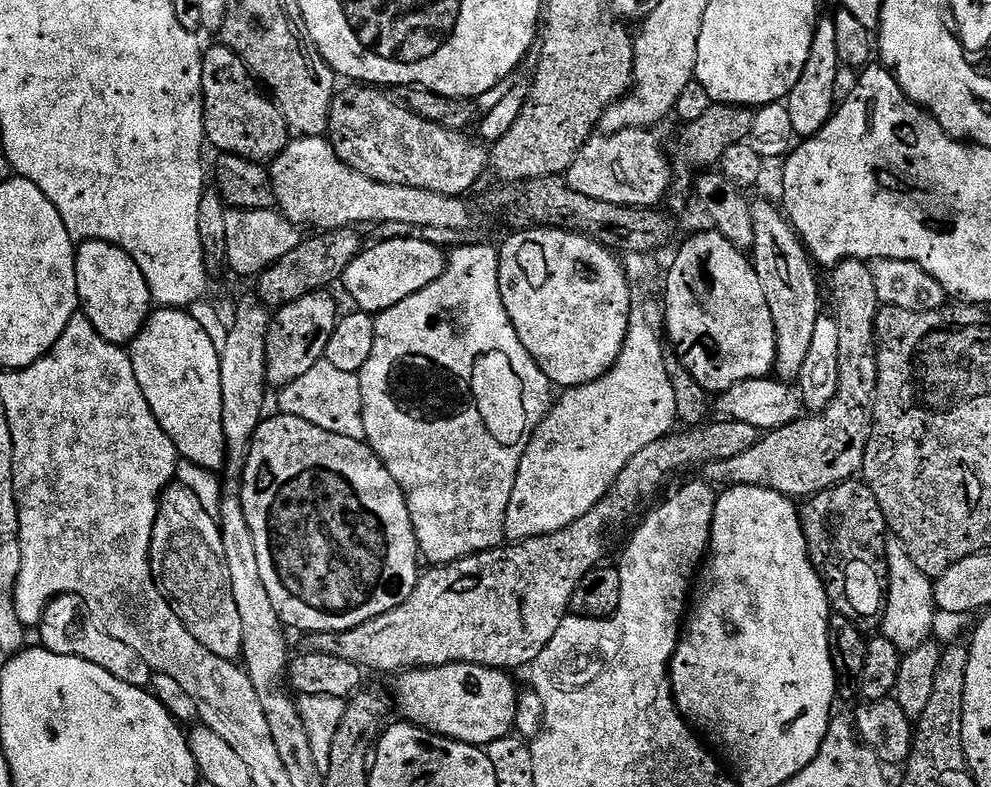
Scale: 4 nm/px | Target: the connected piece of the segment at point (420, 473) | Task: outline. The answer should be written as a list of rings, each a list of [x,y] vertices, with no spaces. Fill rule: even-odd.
[[[464,244],[453,252],[449,251],[446,260],[444,273],[434,282],[430,282],[426,290],[418,290],[418,294],[410,294],[410,298],[398,302],[398,306],[390,306],[375,317],[374,350],[370,350],[370,358],[366,358],[366,366],[362,366],[358,374],[362,388],[364,440],[386,466],[386,470],[390,470],[390,474],[404,492],[419,555],[423,559],[425,556],[429,560],[427,563],[432,566],[452,564],[456,560],[473,556],[476,552],[488,552],[505,543],[506,510],[510,506],[510,494],[514,494],[514,482],[518,474],[518,466],[522,462],[522,454],[526,454],[526,446],[534,430],[543,422],[544,415],[554,403],[552,381],[537,366],[536,360],[528,353],[526,346],[522,346],[506,314],[506,306],[502,302],[500,293],[499,251],[488,244]]]

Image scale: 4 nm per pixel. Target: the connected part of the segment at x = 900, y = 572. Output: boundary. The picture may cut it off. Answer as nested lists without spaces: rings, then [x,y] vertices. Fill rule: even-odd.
[[[895,538],[888,540],[888,564],[889,581],[886,589],[886,607],[882,616],[885,621],[888,619],[889,628],[896,631],[894,633],[895,648],[902,654],[917,649],[918,646],[926,644],[931,639],[930,632],[932,630],[935,634],[933,637],[939,643],[949,644],[959,641],[970,622],[969,615],[936,615],[931,577],[925,575],[922,570],[918,570],[918,566],[914,566],[904,545]],[[907,599],[908,604],[904,604]],[[934,614],[937,616],[935,620]]]

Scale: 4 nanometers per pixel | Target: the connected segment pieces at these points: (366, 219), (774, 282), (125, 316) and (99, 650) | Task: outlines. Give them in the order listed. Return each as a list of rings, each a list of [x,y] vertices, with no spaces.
[[[301,136],[293,139],[271,161],[272,193],[276,195],[275,207],[281,216],[297,226],[309,224],[312,230],[351,228],[360,224],[409,224],[412,228],[433,228],[436,232],[460,232],[472,224],[472,212],[458,196],[434,194],[434,190],[418,190],[410,186],[383,184],[371,180],[346,166],[324,136]]]
[[[760,200],[751,205],[752,207],[752,222],[754,224],[754,230],[752,231],[752,246],[750,249],[750,259],[752,261],[752,267],[755,268],[758,274],[758,282],[762,282],[762,294],[766,294],[766,302],[770,306],[770,314],[774,318],[774,330],[776,331],[776,366],[774,369],[775,375],[784,382],[796,382],[799,381],[800,371],[802,370],[802,362],[806,362],[806,353],[810,348],[810,341],[814,336],[814,322],[822,314],[822,308],[820,308],[820,288],[822,292],[822,284],[816,281],[817,269],[814,267],[813,261],[808,255],[807,248],[804,247],[799,236],[796,235],[796,229],[792,227],[788,222],[787,215],[779,207],[776,208],[768,200]]]
[[[85,240],[76,249],[76,277],[80,299],[79,311],[94,326],[94,330],[98,330],[98,334],[106,338],[106,342],[121,346],[131,345],[133,338],[140,333],[142,326],[154,311],[152,291],[148,288],[146,278],[142,278],[142,270],[138,270],[134,258],[130,258],[130,254],[126,254],[110,242]]]
[[[55,596],[46,606],[38,625],[39,643],[54,654],[82,658],[86,662],[94,662],[94,666],[102,666],[106,674],[114,674],[118,682],[126,682],[130,686],[148,688],[154,675],[152,667],[142,659],[142,654],[130,650],[123,642],[118,642],[88,612],[86,602],[77,596]]]

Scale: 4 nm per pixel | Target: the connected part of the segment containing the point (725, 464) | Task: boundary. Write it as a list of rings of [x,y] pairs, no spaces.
[[[843,260],[831,269],[832,281],[826,288],[832,291],[831,315],[838,322],[838,390],[832,403],[822,414],[812,414],[807,418],[795,420],[793,424],[783,424],[780,428],[765,431],[746,454],[738,458],[715,460],[712,464],[703,465],[703,479],[713,486],[758,486],[769,488],[783,496],[793,498],[811,498],[819,492],[830,490],[834,486],[859,477],[864,466],[864,455],[868,438],[872,435],[872,407],[876,404],[876,387],[880,371],[876,357],[876,316],[882,307],[878,290],[874,290],[874,278],[871,267],[863,260]]]

